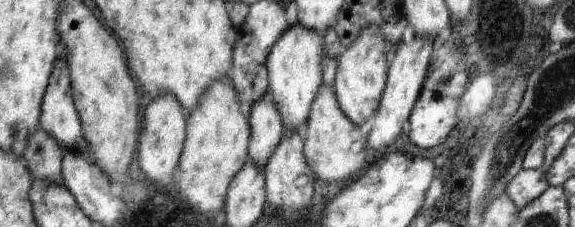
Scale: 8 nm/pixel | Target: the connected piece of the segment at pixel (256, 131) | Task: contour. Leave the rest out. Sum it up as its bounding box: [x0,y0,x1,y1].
[247,92,285,175]

